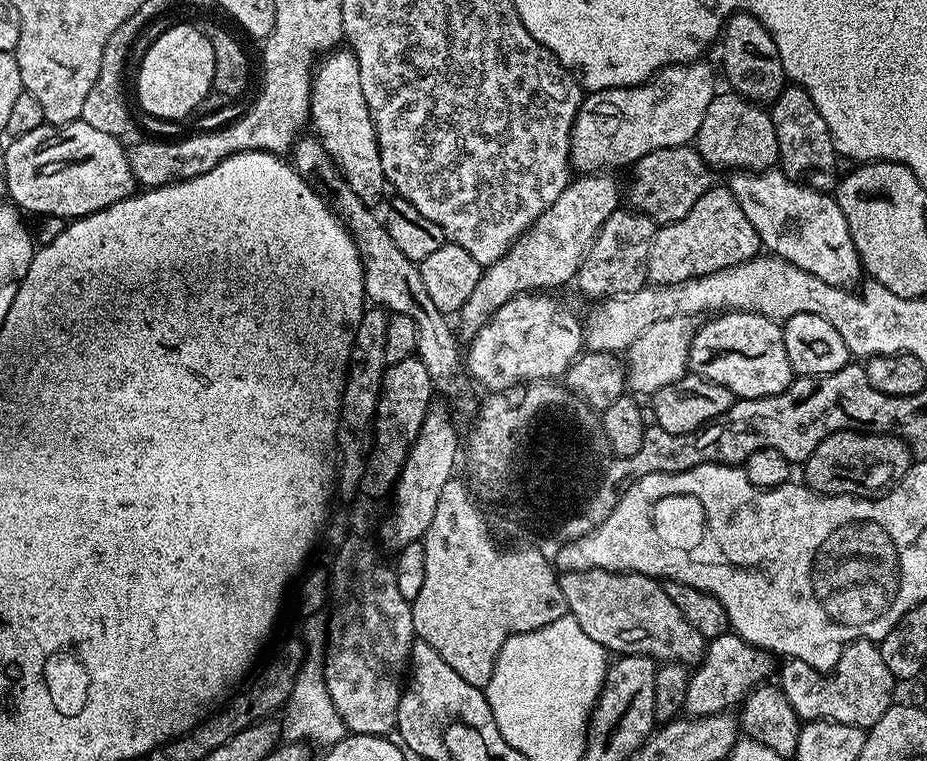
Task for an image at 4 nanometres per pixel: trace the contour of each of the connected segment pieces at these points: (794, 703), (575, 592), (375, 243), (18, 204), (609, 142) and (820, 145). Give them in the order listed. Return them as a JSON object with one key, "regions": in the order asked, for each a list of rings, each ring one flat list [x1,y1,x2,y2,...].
{"regions":[[[853,640,839,649,840,657,836,660,836,669,823,680,811,667,807,660,789,659,784,668,784,673,778,679,779,687,784,689,790,706,800,717,801,721,809,720,833,720,850,726,858,726,862,729,870,729,882,714,894,703,892,691,898,688,897,681,893,680,890,670,886,670,886,662,882,662,879,643,870,640]],[[586,570,565,572,559,577,568,612,612,654,651,656,657,662,695,666,704,656,706,641,682,613,670,602,664,584,659,579,637,572,606,572]],[[314,134,301,135,296,143,292,147,292,163,299,172,305,175,311,176,312,173,318,178,321,189,330,190,330,203,335,211,339,214,340,218,344,220,352,236,355,238,356,244,359,246,360,256,364,262,364,293,365,297,373,304,379,307,385,308,387,311,394,313,395,315,410,317,415,324,415,328,418,330,417,343,416,343,416,356,421,360,424,366,426,366,427,373,430,374,433,387,440,393,446,392,452,402,451,407,459,414,462,413,468,417,471,417,478,408,478,396,476,396,472,390,473,385,465,378,462,378,461,372,464,372,464,360,462,352,460,356,460,350,458,348,458,336,455,329,452,328,448,322,449,317,447,313,438,310,438,306,435,306,434,302,430,299,430,294,426,291,426,286,423,285,421,272,419,265,408,258,402,250,398,249,398,246,394,244,394,240,390,238,390,234,385,230,383,221,372,212,371,207,364,204,358,194,355,194,354,190,350,189,349,183,346,182,345,176,338,170,337,164,332,158,330,158,326,148,322,146,318,136]],[[75,120,69,124,50,124,45,122,30,134,9,139,3,149,6,154,6,196,17,209,25,213,36,212,41,216,63,216,79,218,91,212,102,210,122,198,137,191,138,183,130,168,125,145,117,137,94,130,85,120]],[[693,62,691,64,670,64,667,68,661,68,651,80,634,88,607,88,601,92,588,92,584,101,580,104,578,114,574,118,574,126,572,127,572,141,570,142,570,161,571,167,580,174,591,174,593,172,603,172,605,170,616,170,622,164,627,166,635,165,637,160,641,160,646,154,650,154,654,150,662,150,663,148,683,148,691,145,698,134,698,126,702,126,702,117,706,114,706,106,710,106,710,102,718,95,718,87,716,88,716,76,712,73,712,68,705,62]],[[786,86,770,105,770,115,778,134,779,171,798,184,831,193,838,183,838,157,826,130,826,121,818,114,818,106,814,106,808,91,799,86]]]}

